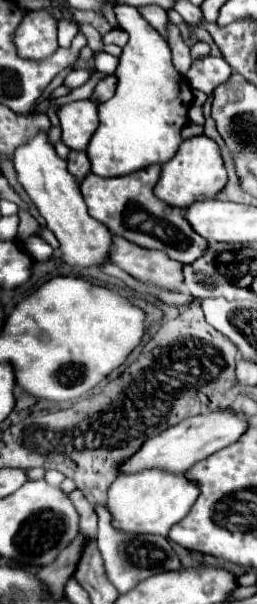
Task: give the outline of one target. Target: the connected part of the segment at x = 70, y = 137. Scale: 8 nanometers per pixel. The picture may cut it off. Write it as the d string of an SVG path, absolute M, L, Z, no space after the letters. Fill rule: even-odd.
M78 100L62 106L58 110L60 126L62 126L62 142L70 150L86 150L94 130L98 128L98 112L96 102Z

